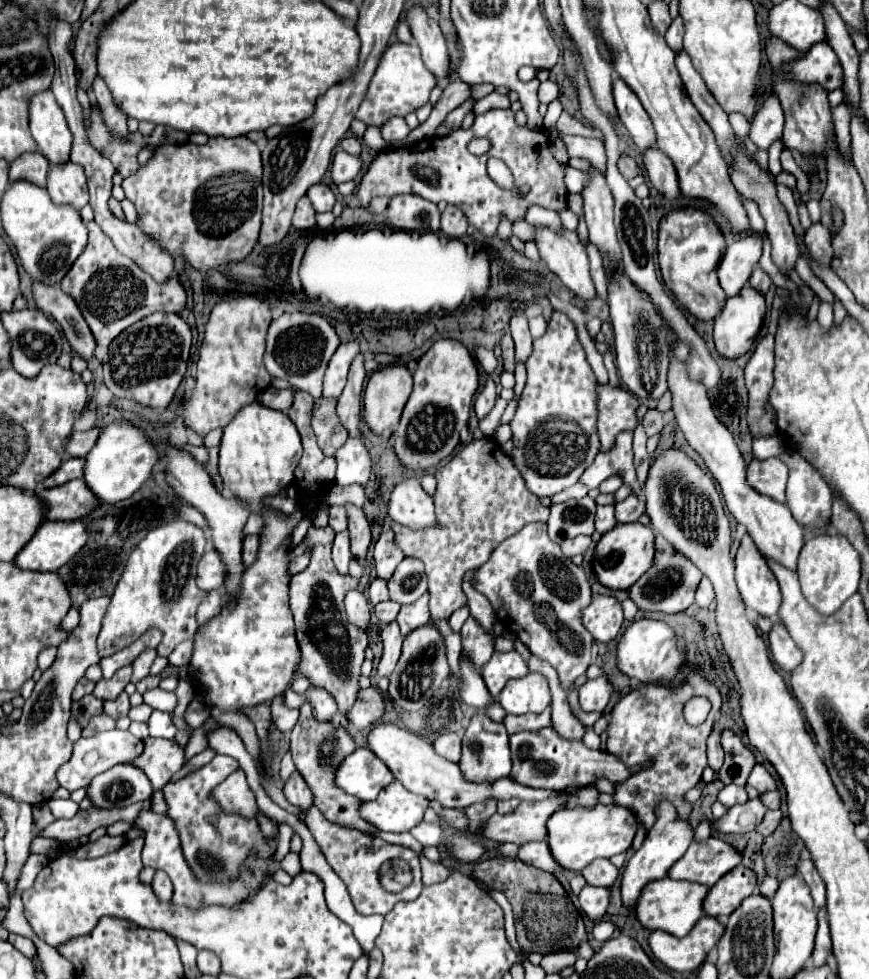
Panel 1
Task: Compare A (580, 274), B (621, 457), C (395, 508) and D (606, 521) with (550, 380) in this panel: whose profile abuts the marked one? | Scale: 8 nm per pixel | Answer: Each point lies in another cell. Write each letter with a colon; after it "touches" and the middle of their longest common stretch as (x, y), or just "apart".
A: apart
B: touches (588, 467)
C: apart
D: apart

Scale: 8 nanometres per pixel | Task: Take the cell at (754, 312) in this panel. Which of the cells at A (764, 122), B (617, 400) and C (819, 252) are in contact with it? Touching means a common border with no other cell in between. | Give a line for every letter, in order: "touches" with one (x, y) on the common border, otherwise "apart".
A: apart
B: apart
C: apart

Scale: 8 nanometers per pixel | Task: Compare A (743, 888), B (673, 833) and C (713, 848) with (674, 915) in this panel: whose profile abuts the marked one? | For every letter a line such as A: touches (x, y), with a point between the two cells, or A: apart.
A: touches (703, 900)
B: touches (644, 887)
C: touches (687, 881)

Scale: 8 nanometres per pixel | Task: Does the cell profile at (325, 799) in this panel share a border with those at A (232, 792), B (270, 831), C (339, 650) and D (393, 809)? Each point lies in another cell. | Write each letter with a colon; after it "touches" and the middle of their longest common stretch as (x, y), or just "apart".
A: apart
B: apart
C: touches (342, 725)
D: touches (365, 820)

